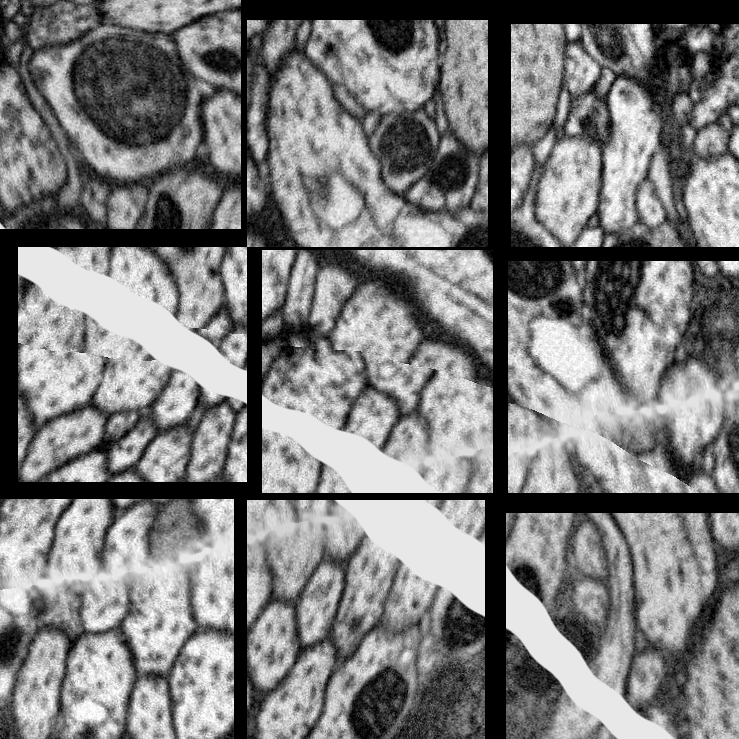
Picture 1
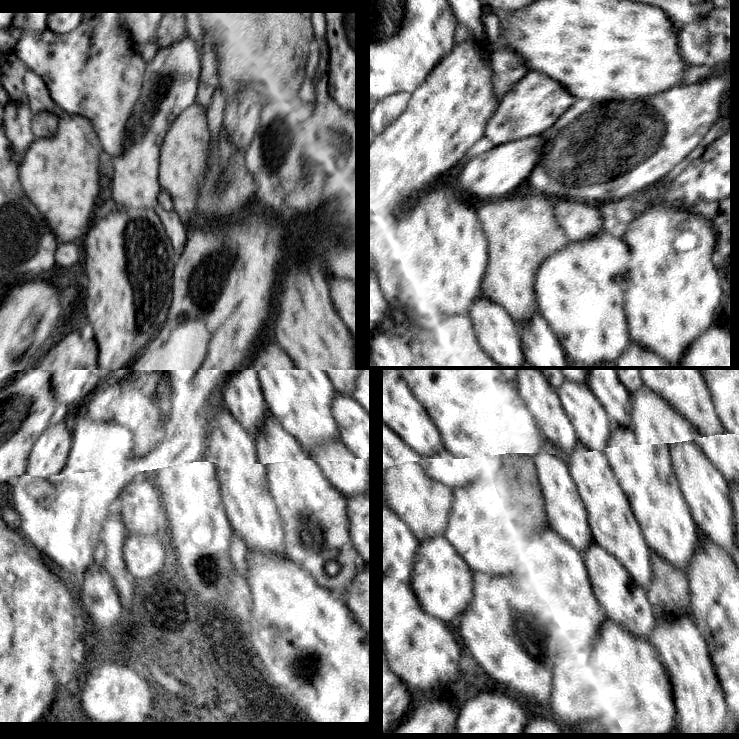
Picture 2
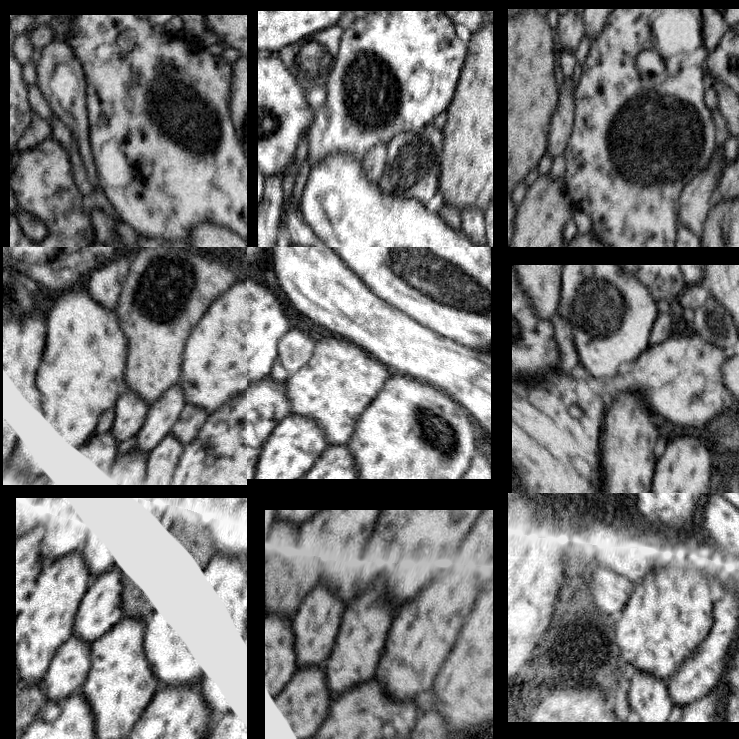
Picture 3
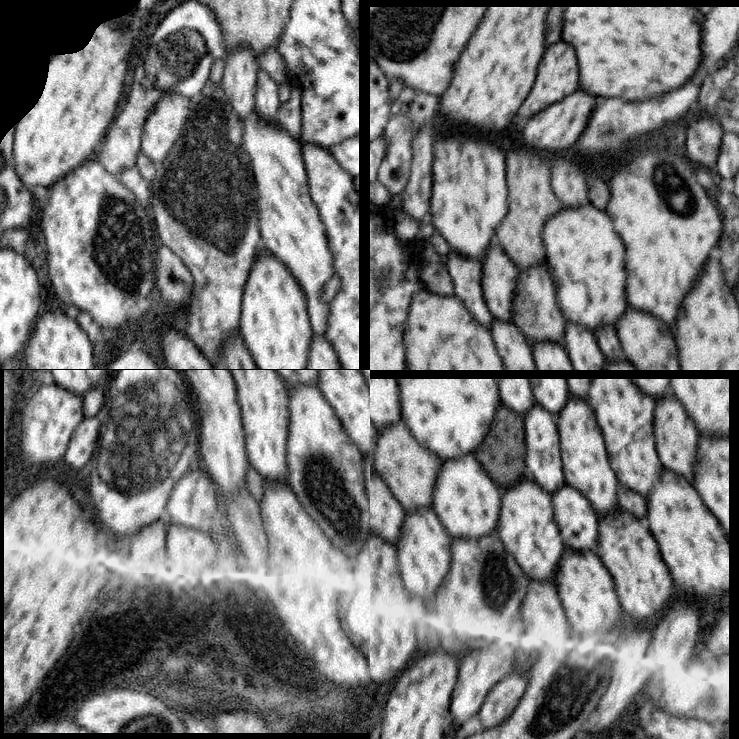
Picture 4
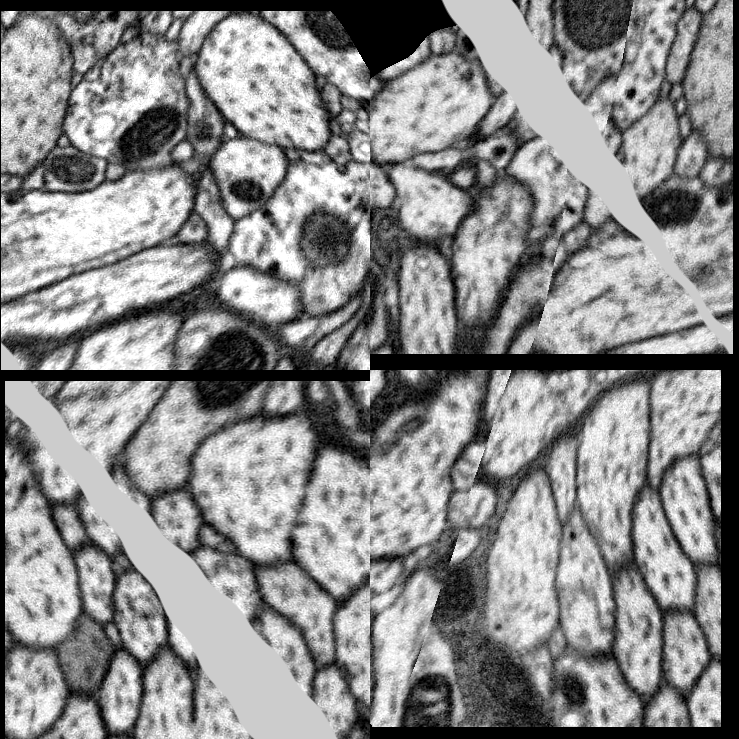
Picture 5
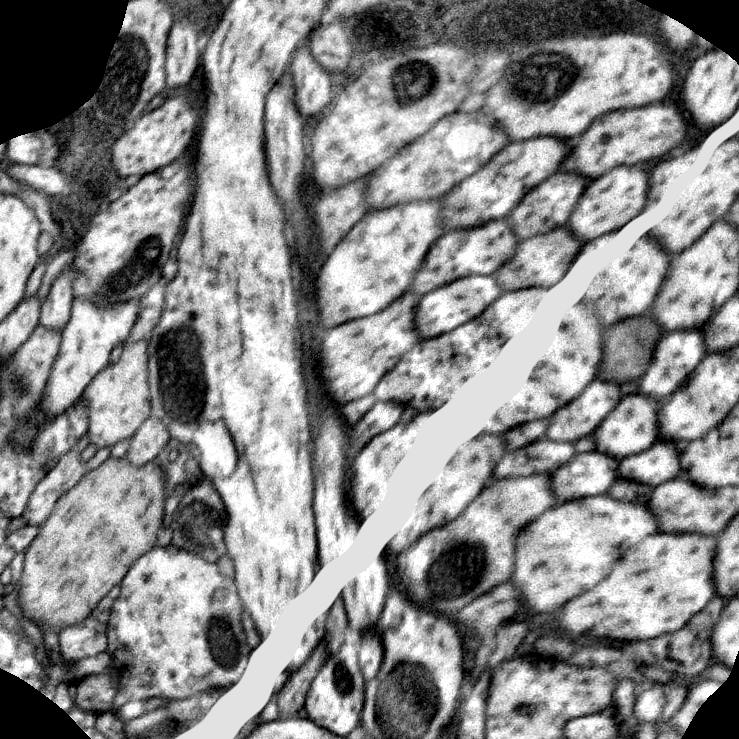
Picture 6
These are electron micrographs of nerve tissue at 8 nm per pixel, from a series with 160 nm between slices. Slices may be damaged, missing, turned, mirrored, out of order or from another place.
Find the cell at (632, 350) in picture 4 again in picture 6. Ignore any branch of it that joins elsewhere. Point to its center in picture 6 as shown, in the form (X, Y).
(679, 504)

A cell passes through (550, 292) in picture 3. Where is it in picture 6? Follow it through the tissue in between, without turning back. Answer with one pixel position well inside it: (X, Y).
(119, 401)

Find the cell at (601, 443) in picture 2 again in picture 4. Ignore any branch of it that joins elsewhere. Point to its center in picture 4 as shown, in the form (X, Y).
(548, 389)

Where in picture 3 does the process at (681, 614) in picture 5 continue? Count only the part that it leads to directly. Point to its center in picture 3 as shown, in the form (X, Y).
(316, 629)

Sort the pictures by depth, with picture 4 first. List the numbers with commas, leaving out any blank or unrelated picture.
4, 2, 1, 6, 5, 3

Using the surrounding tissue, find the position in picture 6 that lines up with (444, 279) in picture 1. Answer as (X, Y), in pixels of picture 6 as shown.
(248, 385)

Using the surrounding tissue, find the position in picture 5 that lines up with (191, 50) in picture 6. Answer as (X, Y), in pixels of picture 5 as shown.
(377, 377)

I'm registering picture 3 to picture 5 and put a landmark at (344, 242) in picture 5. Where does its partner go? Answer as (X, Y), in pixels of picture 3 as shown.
(140, 130)

